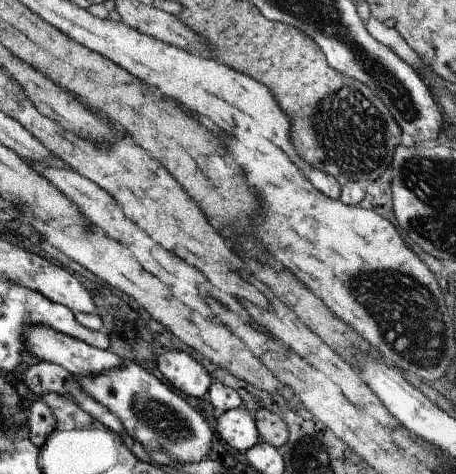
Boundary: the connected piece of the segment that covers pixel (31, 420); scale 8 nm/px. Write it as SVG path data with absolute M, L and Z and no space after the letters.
M40 400L29 408L27 415L30 440L41 449L56 430L57 419L54 419L54 411Z

